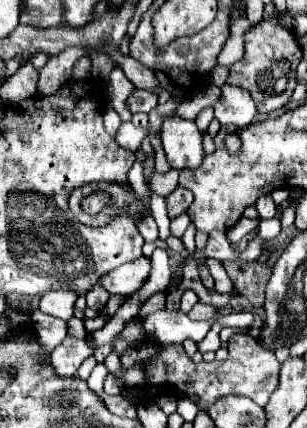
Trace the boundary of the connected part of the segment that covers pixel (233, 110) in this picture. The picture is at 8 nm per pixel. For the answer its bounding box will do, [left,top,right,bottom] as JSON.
[213,84,259,128]

